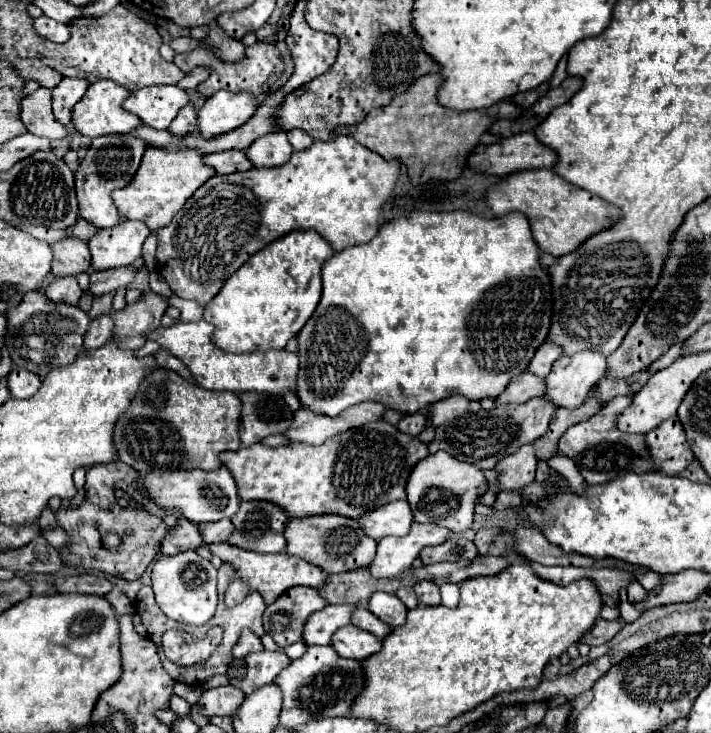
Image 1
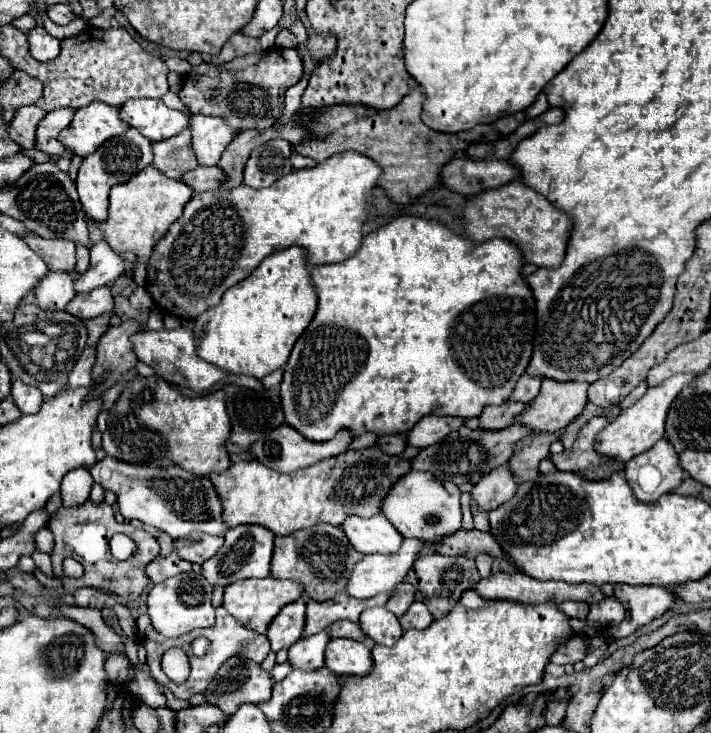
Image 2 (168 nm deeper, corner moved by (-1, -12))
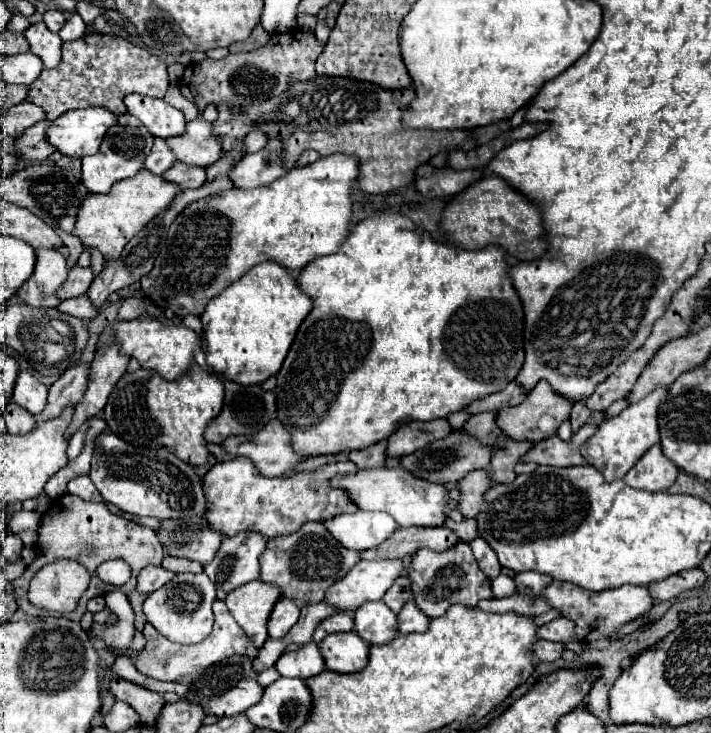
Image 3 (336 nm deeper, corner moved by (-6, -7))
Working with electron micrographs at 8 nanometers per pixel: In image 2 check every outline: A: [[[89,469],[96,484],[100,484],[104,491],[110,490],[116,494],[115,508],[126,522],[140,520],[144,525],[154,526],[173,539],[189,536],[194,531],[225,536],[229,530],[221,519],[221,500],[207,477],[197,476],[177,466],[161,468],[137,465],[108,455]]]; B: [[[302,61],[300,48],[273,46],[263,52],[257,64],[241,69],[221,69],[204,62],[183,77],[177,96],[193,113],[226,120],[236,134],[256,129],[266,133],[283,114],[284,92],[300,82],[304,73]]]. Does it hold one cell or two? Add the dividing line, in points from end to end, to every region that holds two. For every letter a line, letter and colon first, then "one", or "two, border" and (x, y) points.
A: one
B: one

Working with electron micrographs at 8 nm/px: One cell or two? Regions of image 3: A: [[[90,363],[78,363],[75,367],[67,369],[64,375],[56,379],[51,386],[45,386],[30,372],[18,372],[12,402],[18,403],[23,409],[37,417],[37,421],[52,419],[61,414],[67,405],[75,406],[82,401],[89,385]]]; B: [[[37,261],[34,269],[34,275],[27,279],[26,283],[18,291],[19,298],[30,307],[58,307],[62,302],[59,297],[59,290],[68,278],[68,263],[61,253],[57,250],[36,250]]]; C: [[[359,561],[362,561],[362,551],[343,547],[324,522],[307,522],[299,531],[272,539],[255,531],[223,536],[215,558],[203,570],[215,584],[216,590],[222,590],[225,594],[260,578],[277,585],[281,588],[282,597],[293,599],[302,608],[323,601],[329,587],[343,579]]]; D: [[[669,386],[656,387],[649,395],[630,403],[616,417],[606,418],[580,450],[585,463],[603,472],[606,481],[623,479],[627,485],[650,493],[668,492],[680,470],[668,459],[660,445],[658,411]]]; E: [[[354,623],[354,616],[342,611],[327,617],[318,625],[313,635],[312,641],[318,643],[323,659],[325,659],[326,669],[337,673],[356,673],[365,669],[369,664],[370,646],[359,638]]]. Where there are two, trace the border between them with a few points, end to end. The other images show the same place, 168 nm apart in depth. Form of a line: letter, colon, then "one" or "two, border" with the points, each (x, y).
A: two, border (48, 386), (46, 403), (37, 417)
B: one
C: two, border (269, 539), (259, 558), (260, 577)
D: two, border (659, 443), (656, 442), (651, 446), (634, 463), (623, 478)
E: two, border (354, 630), (331, 633), (325, 636), (319, 643)

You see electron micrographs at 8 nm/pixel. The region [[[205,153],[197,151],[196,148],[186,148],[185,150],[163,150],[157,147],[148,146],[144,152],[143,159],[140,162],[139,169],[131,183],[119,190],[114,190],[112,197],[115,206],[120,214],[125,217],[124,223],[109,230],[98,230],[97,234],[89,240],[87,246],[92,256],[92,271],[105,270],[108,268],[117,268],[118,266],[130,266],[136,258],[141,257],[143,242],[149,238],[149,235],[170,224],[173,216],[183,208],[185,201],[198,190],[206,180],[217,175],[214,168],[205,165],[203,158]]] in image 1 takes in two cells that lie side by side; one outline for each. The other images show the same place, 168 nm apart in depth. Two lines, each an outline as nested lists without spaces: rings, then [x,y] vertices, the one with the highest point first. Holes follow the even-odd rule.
[[[148,146],[131,183],[125,188],[114,190],[112,197],[115,206],[125,219],[145,222],[152,231],[165,227],[183,208],[185,201],[189,200],[206,180],[217,175],[214,168],[205,165],[204,156],[206,154],[196,148],[170,151]]]
[[[125,219],[124,223],[109,230],[98,230],[97,234],[89,240],[87,246],[92,256],[92,271],[130,266],[136,258],[141,257],[143,242],[149,238],[153,231],[140,220]]]

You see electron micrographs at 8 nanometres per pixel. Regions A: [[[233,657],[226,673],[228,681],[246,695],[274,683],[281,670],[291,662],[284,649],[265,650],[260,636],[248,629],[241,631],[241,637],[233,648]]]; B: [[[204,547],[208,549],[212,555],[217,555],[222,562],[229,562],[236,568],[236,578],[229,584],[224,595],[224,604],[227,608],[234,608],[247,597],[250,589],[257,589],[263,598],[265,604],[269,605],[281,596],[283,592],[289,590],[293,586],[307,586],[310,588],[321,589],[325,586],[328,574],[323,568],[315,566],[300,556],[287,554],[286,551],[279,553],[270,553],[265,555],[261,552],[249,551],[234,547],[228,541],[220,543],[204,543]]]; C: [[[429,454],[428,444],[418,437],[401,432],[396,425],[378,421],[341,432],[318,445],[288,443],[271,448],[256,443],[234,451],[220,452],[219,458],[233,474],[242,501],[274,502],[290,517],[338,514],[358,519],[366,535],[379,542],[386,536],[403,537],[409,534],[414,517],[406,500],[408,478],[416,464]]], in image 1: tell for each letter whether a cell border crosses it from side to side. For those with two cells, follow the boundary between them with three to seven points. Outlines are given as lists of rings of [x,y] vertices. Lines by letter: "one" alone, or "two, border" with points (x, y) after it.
A: two, border (264, 649), (250, 652), (245, 656), (234, 659)
B: one
C: two, border (405, 499), (388, 501), (379, 507), (366, 511), (358, 519)

